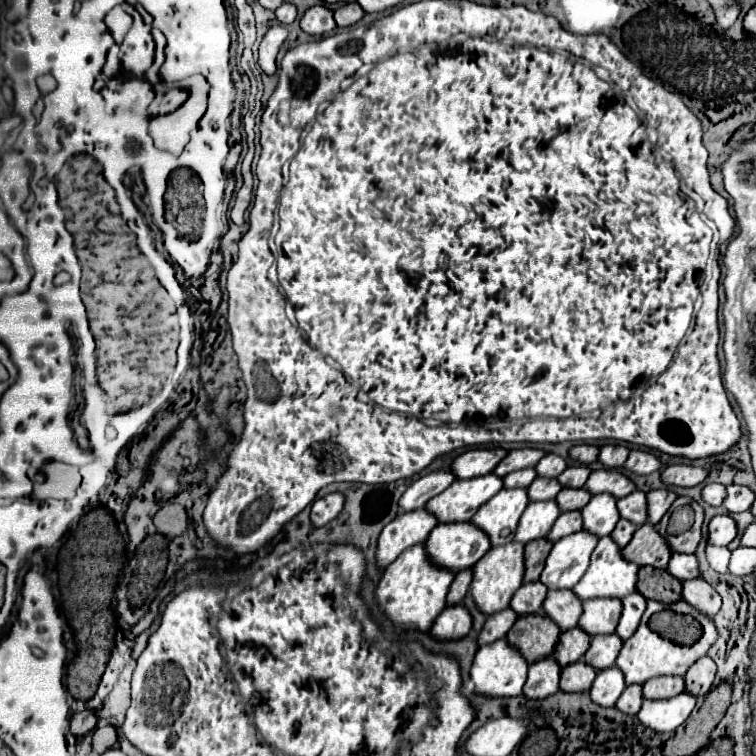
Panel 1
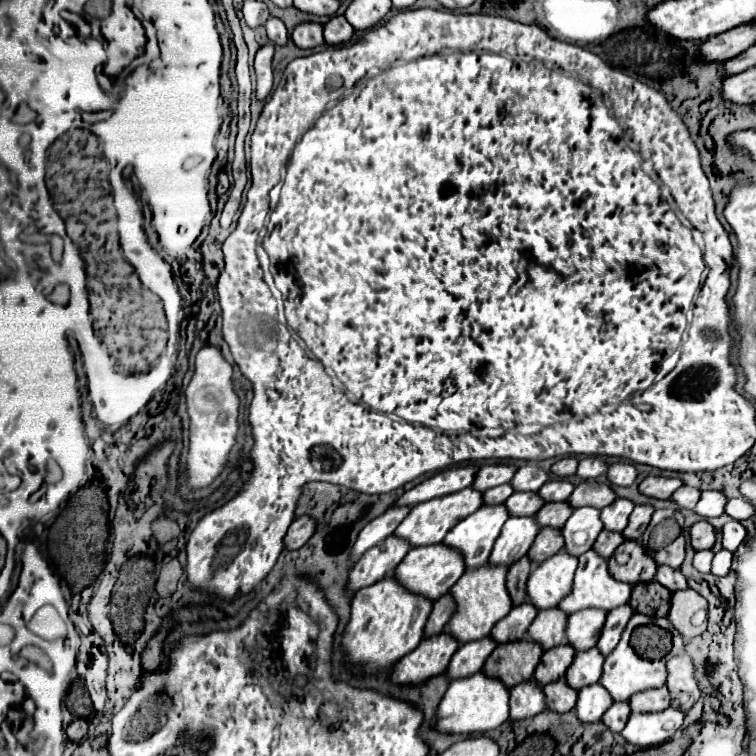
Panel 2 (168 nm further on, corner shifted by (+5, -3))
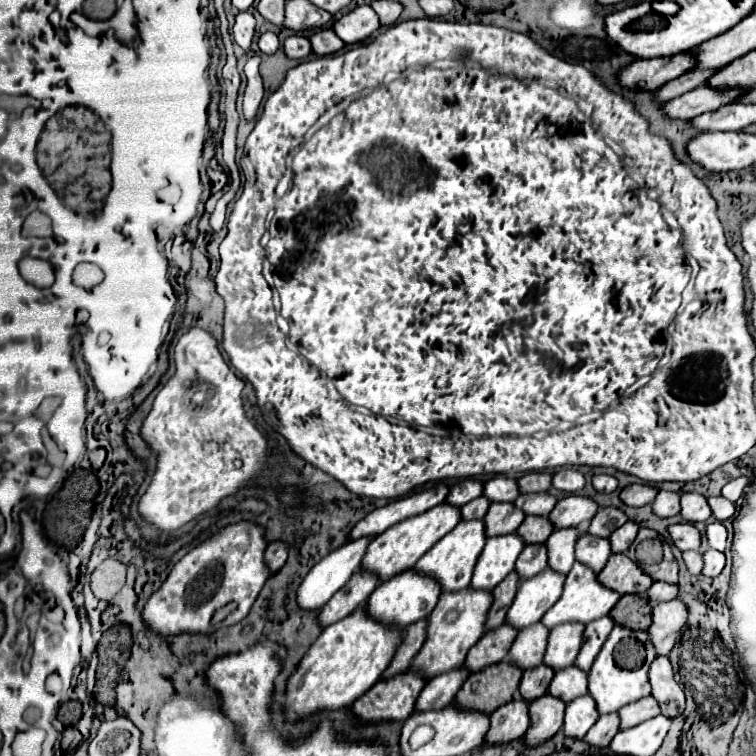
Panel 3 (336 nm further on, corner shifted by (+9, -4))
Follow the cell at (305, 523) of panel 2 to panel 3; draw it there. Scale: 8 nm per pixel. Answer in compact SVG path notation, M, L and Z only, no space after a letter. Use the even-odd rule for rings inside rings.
M272 541L266 549L266 561L270 567L270 573L276 573L288 559L288 543L286 541Z

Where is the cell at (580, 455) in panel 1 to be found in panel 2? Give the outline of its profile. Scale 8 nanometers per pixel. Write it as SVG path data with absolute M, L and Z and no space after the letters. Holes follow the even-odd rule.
M564 458L564 460L554 462L550 470L552 470L552 474L556 474L560 478L568 478L568 476L572 476L576 472L576 468L578 468L578 460L576 458Z

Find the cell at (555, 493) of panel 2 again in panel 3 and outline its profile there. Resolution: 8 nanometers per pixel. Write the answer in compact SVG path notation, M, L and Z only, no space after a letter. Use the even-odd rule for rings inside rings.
M524 493L518 497L516 505L524 509L526 515L550 515L556 505L556 497L550 493Z

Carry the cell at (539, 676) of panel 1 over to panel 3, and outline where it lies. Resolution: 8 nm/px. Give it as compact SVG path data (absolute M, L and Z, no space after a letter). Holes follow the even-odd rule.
M516 695L512 701L504 703L490 715L490 731L486 741L490 745L514 741L516 737L522 737L530 725L528 717L528 701L524 701L520 695Z

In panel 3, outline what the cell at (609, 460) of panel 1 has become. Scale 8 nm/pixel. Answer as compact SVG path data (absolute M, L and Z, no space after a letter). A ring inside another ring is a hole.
M566 467L558 469L554 473L554 479L552 479L552 485L556 489L568 491L568 493L580 491L584 487L584 483L586 483L586 479L584 479L584 475L578 469L566 469Z

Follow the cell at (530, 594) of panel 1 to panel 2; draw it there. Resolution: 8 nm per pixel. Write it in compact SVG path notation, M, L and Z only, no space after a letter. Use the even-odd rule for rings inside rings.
M520 604L516 608L510 610L510 614L506 618L502 618L490 632L492 640L496 640L496 644L506 644L506 642L514 642L514 640L522 640L528 632L528 626L532 624L534 616L538 614L538 610L532 604Z

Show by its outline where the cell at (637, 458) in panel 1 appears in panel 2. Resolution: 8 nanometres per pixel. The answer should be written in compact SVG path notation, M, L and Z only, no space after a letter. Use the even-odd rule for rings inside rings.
M616 462L608 468L608 474L606 474L608 482L616 484L616 486L630 486L636 480L636 476L638 476L638 472L636 472L634 464L630 464L630 462Z

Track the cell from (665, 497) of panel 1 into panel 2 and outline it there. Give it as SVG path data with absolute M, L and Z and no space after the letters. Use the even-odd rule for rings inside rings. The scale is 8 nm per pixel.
M636 506L632 510L628 526L622 530L622 536L626 540L640 540L642 534L644 534L644 530L646 530L646 526L650 524L652 512L654 512L654 508L650 508L650 506Z

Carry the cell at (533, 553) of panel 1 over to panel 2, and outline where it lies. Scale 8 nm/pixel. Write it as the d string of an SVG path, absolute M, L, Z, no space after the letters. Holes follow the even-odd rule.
M524 556L524 560L518 560L508 568L506 574L506 588L512 600L512 606L520 606L526 602L526 580L530 574L530 560Z

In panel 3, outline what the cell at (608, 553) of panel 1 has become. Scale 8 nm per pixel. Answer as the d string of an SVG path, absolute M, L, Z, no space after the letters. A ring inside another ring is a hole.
M574 563L574 567L570 569L570 573L566 575L566 585L564 585L564 593L562 597L556 601L556 605L544 615L542 623L552 629L560 623L568 623L568 621L580 621L580 623L590 623L594 619L600 619L604 615L608 615L612 611L612 607L618 603L620 593L600 585L600 581L596 579L596 573L586 567L584 563Z

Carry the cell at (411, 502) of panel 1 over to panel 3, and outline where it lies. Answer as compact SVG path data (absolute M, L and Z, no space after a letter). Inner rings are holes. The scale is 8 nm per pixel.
M364 535L348 541L314 565L298 589L298 605L304 609L322 609L322 605L350 579L350 573L360 567L372 539L374 535Z

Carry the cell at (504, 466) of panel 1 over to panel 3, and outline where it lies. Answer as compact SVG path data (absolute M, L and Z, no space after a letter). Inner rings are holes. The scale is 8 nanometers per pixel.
M462 479L462 481L458 481L458 483L450 489L450 495L448 495L446 501L452 503L452 505L462 507L462 505L466 505L468 501L480 497L480 495L482 495L482 489L484 489L484 481L480 481L480 479Z

